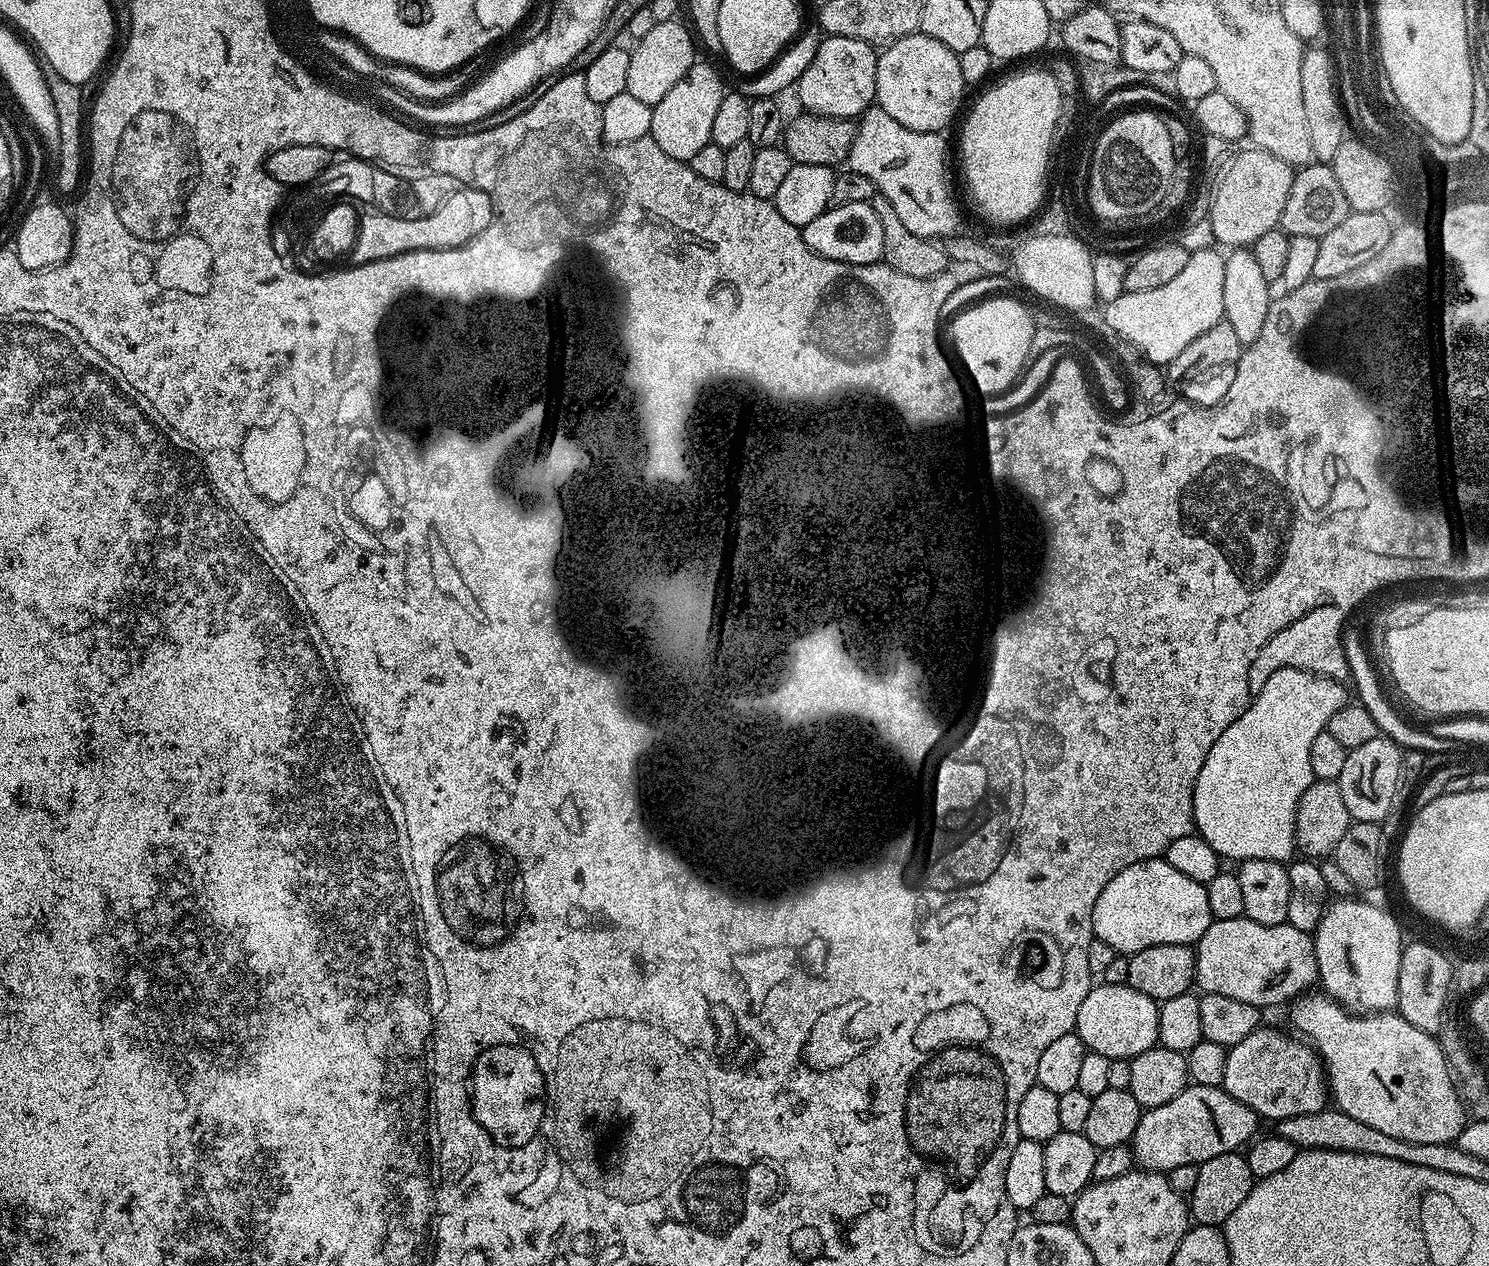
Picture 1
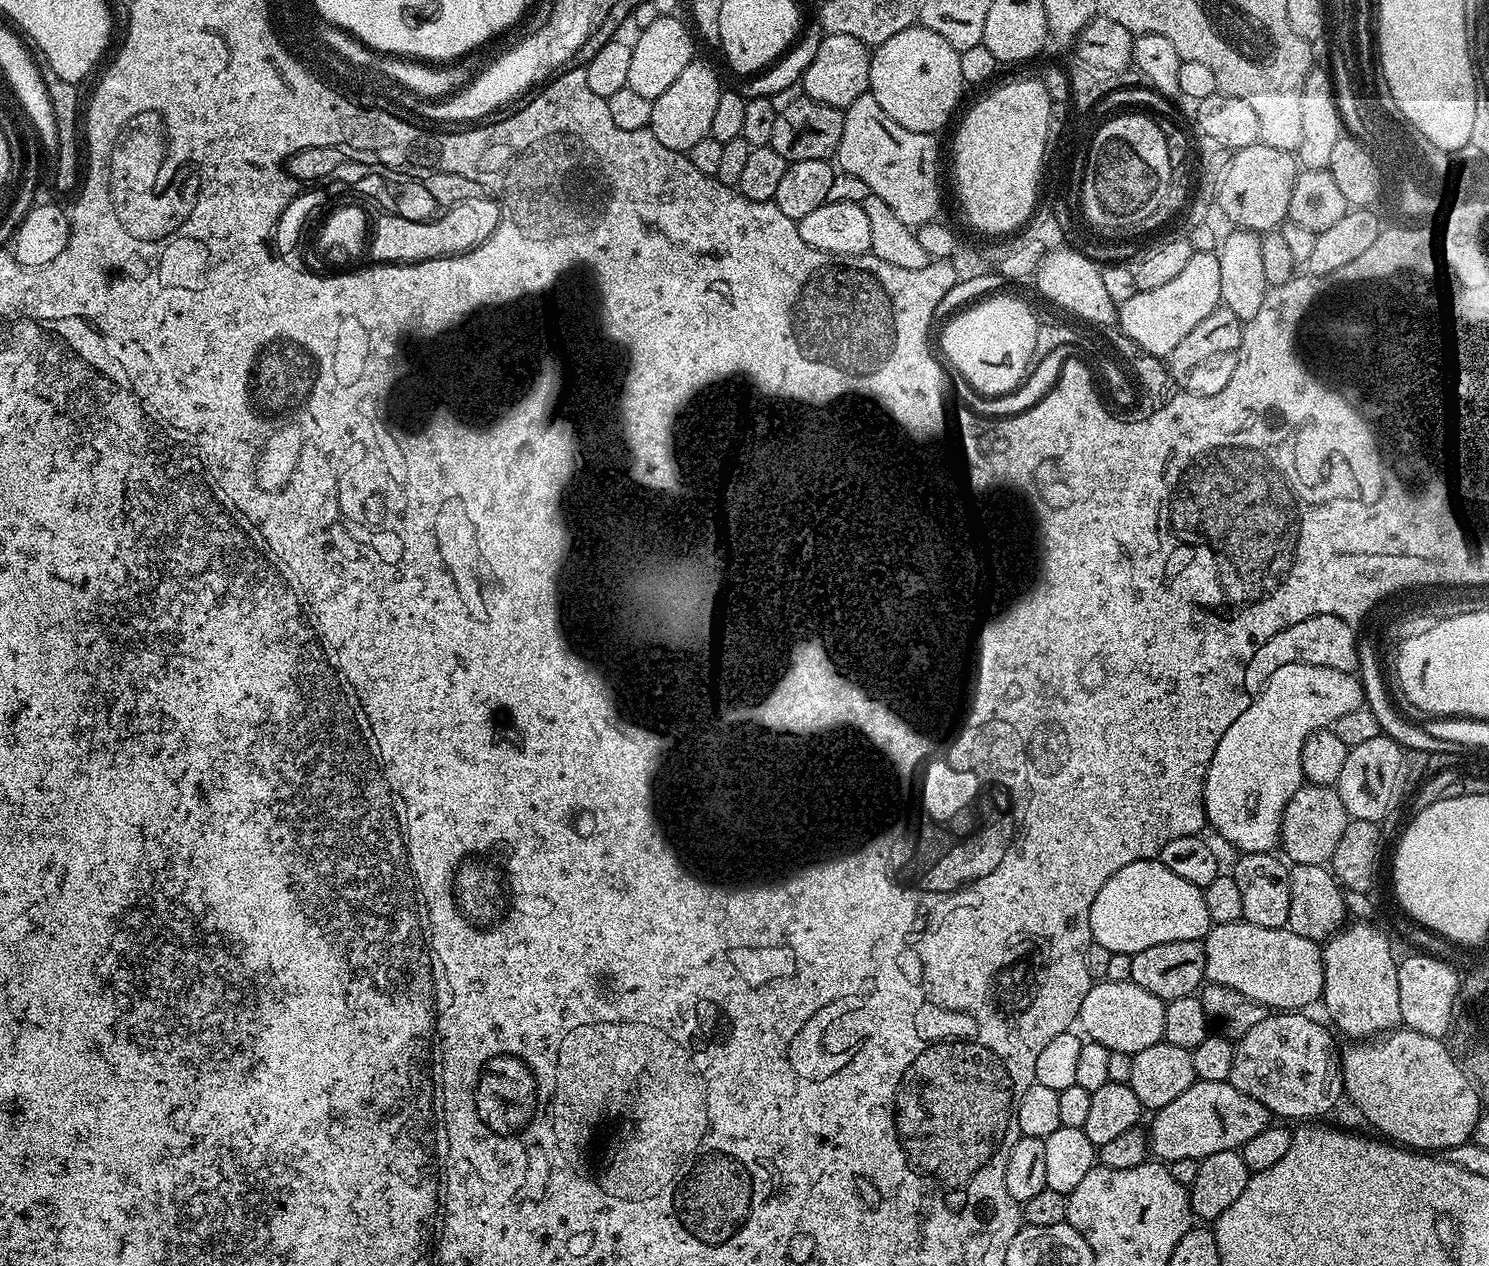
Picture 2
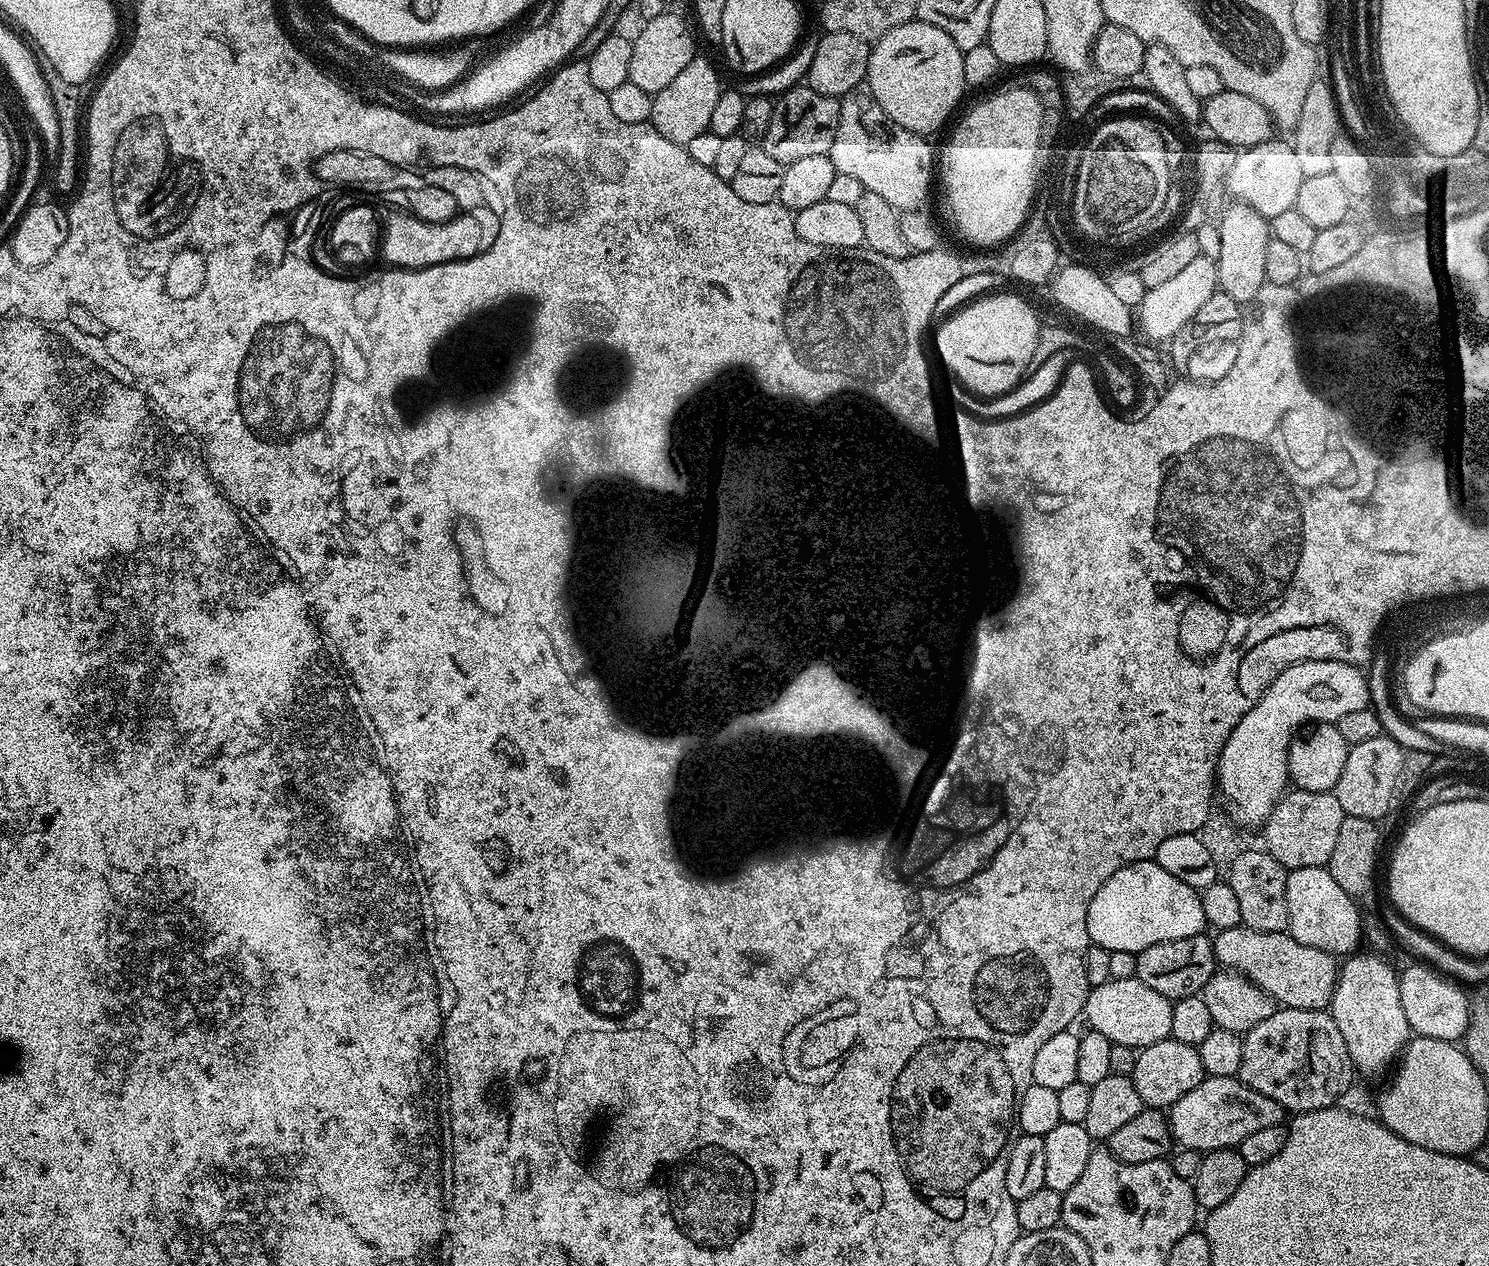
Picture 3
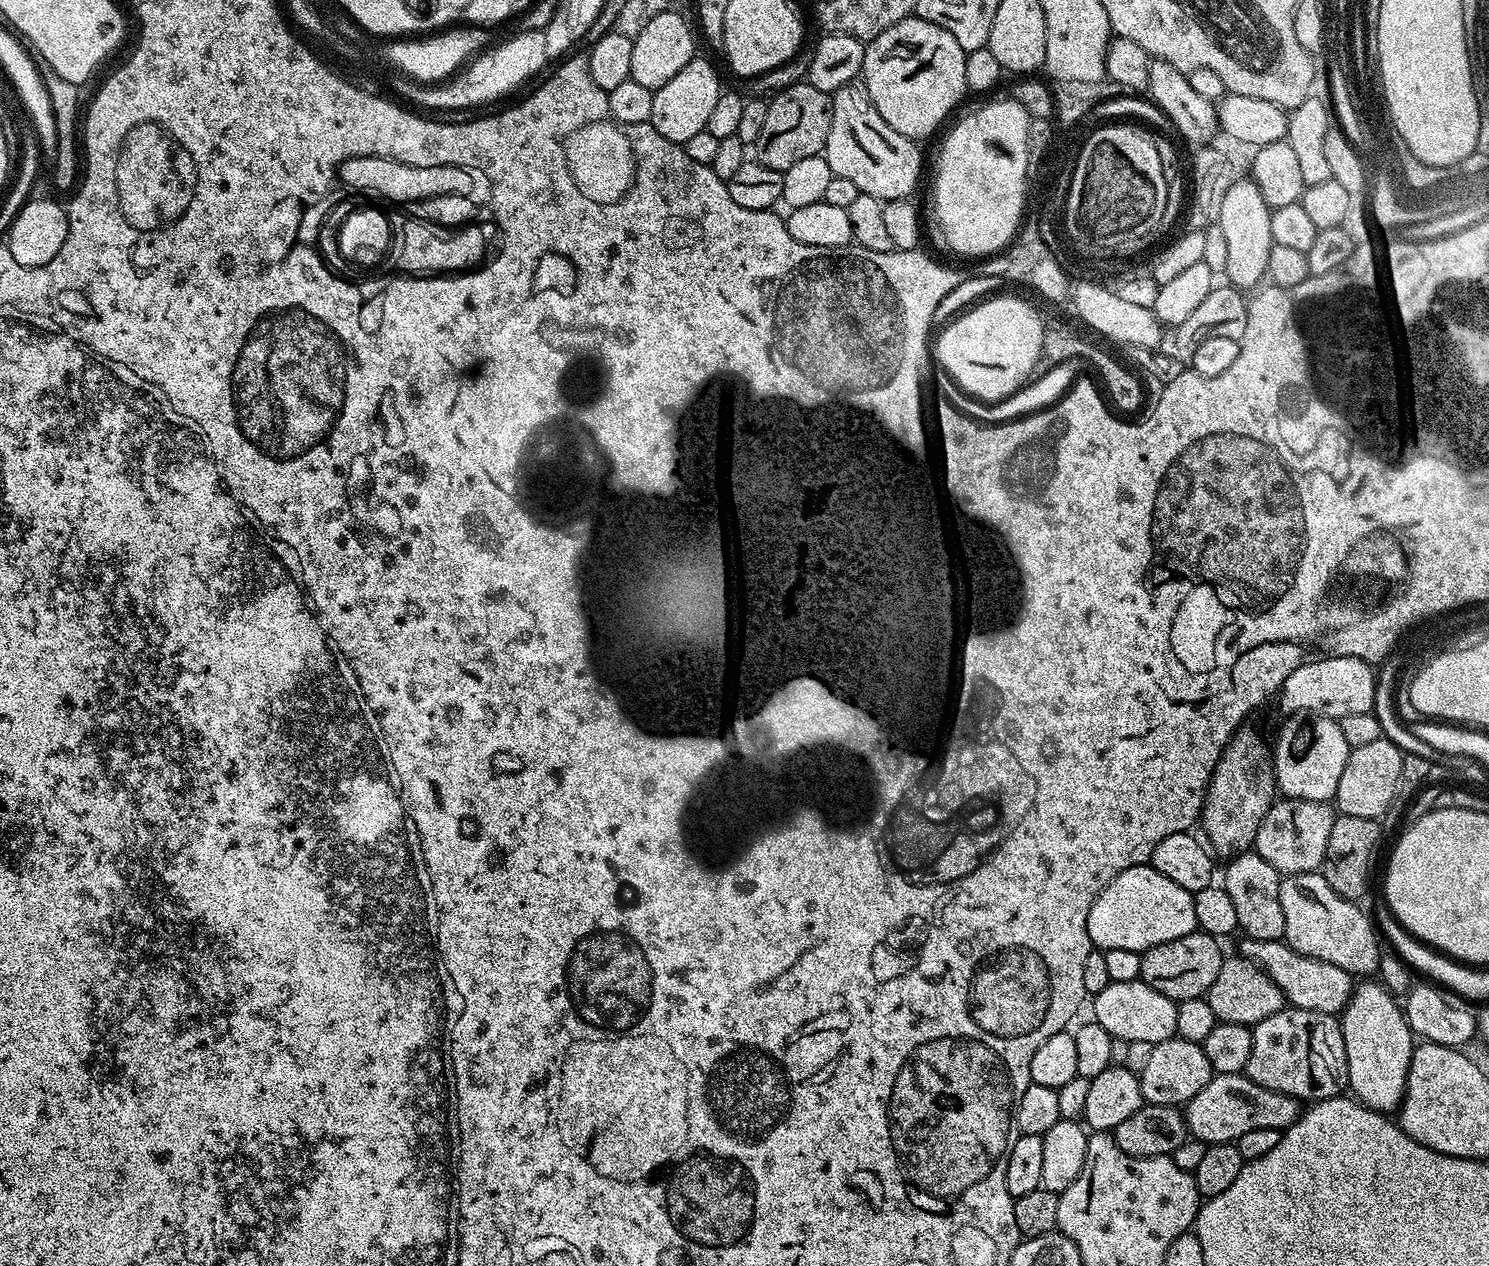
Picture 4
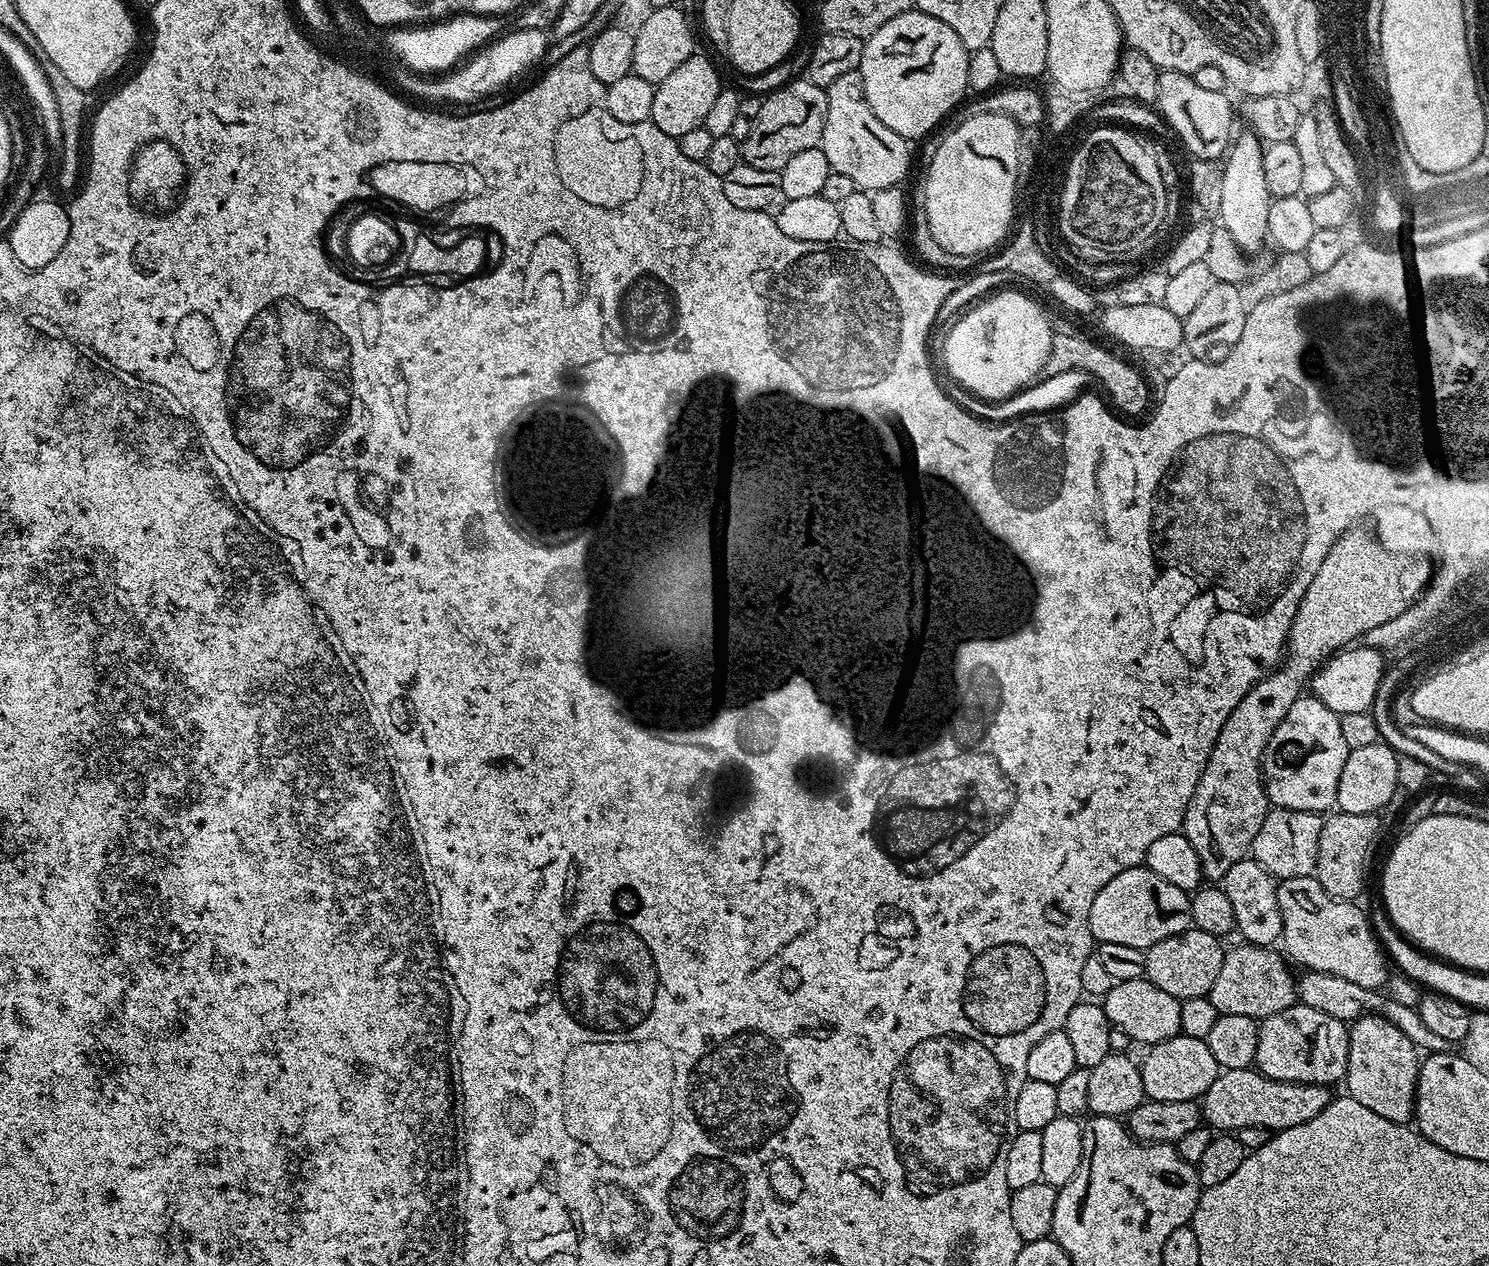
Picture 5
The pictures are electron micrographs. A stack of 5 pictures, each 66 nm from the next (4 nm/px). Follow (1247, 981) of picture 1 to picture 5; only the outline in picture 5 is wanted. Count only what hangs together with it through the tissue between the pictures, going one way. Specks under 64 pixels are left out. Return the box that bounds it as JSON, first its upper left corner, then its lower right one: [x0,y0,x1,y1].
[1298,971,1453,1053]

